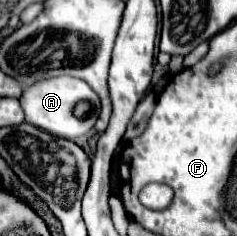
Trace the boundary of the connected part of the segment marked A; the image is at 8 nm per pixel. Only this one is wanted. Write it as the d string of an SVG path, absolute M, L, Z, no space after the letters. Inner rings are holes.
M58 76L58 78L46 78L38 80L36 84L24 88L22 96L18 98L20 106L24 110L24 118L28 124L34 124L52 136L62 136L66 140L76 140L84 136L88 130L92 130L98 112L100 112L100 100L98 94L84 82L72 76ZM78 102L88 102L90 104L90 114L86 118L76 118L74 108Z

